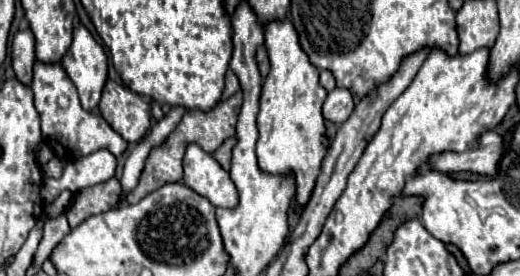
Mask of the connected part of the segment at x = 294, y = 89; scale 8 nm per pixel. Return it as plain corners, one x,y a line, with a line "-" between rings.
274,19
264,25
264,47
270,59
270,73
262,85
260,113
258,113
258,143
256,155
258,165
268,173
294,173
296,175
296,203
306,205
310,189
322,167
322,159
328,149
328,139
324,133
322,103
326,99
326,89
318,83
318,69
310,63
308,55
302,51
298,33
292,21

